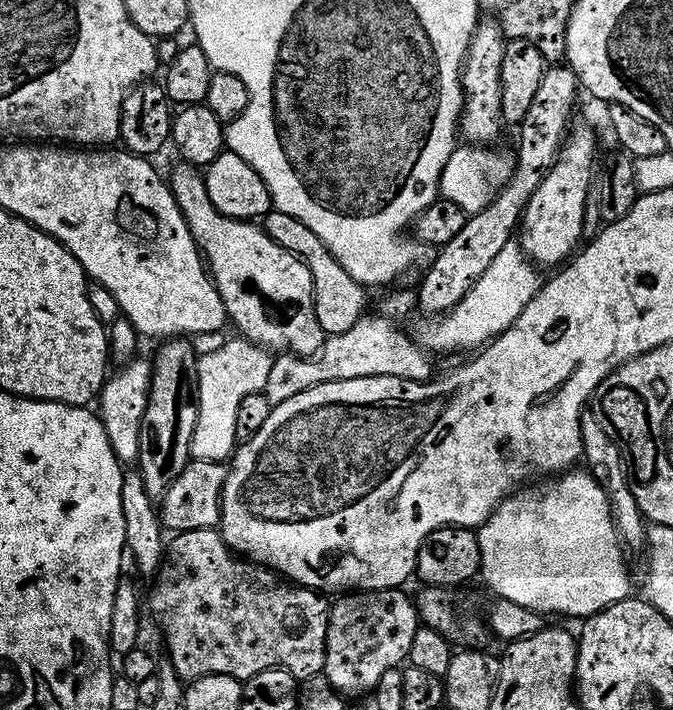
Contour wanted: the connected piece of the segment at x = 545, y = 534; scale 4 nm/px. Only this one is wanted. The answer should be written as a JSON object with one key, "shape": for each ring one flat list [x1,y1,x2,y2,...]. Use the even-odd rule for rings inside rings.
{"shape":[[600,497,581,516,566,521,564,504,560,500,552,500,541,508,508,507,501,507,478,532,482,580,492,587,493,597,509,600,531,612,549,614,564,611,568,616,585,618,625,600,623,569,628,564,620,551,612,550,612,535,616,528,612,525,612,504,606,497]]}

